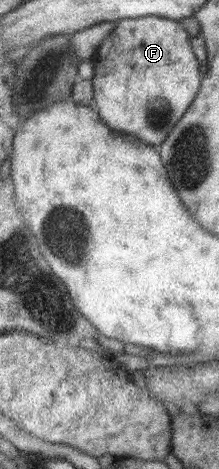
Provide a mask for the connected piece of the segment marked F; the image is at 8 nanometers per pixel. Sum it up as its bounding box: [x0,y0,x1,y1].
[94,16,202,144]

